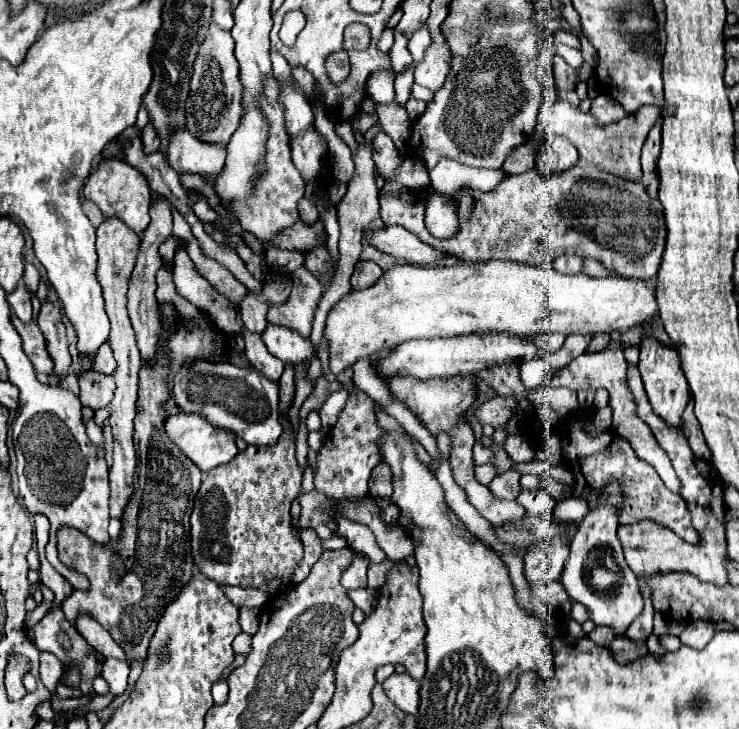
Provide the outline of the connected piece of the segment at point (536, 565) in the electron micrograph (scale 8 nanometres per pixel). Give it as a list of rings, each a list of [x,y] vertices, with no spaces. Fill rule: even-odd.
[[[559,538],[549,544],[537,544],[537,548],[529,548],[525,554],[525,580],[529,586],[557,582],[567,562],[567,550],[569,544]]]

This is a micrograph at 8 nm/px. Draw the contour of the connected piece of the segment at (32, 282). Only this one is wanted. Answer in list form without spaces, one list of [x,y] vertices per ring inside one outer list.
[[[25,264],[25,274],[23,274],[23,284],[27,286],[27,290],[35,292],[37,284],[39,284],[39,270],[33,264]]]

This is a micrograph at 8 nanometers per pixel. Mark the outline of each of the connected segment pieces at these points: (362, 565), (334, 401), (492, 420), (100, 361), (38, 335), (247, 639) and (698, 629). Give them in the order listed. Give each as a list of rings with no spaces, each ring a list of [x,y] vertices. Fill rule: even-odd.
[[[355,554],[353,562],[343,570],[341,574],[341,586],[345,590],[353,590],[353,588],[365,588],[367,586],[367,566],[369,566],[369,558],[363,554]]]
[[[343,386],[341,390],[337,390],[335,394],[329,396],[325,406],[321,406],[321,428],[329,430],[335,424],[337,414],[341,412],[341,408],[347,402],[347,394],[349,394],[349,386]]]
[[[495,396],[493,400],[489,400],[481,408],[477,408],[475,416],[483,424],[491,424],[497,430],[497,428],[501,428],[515,414],[515,408],[517,408],[517,400]]]
[[[105,342],[101,346],[101,352],[97,356],[97,372],[103,372],[103,374],[113,374],[117,368],[115,364],[115,358],[113,358],[113,350],[109,346],[109,342]]]
[[[11,316],[13,326],[17,328],[21,340],[23,340],[23,350],[27,354],[27,358],[33,362],[35,372],[43,372],[47,376],[53,376],[53,360],[45,348],[45,336],[39,330],[39,326],[35,322],[23,324],[21,320],[17,320],[15,316]]]
[[[241,632],[233,642],[233,650],[235,650],[235,656],[249,656],[249,652],[251,652],[251,636]]]
[[[697,620],[697,622],[691,622],[679,636],[681,644],[683,646],[689,646],[689,648],[695,648],[695,650],[703,650],[709,640],[713,638],[715,634],[715,624],[713,622],[703,622],[703,620]]]

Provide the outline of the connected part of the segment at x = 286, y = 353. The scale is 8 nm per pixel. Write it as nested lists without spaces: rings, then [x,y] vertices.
[[[269,324],[261,338],[267,350],[283,364],[297,366],[303,362],[311,362],[315,358],[315,346],[311,344],[311,340],[303,338],[299,332],[291,328]]]

